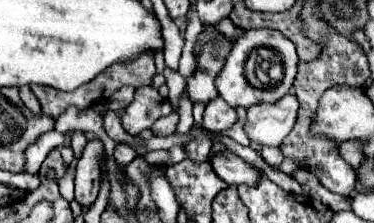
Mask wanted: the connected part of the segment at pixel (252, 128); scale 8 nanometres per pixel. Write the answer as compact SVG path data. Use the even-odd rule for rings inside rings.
M287 93L277 103L257 103L247 109L247 135L261 145L279 147L297 121L299 99Z

